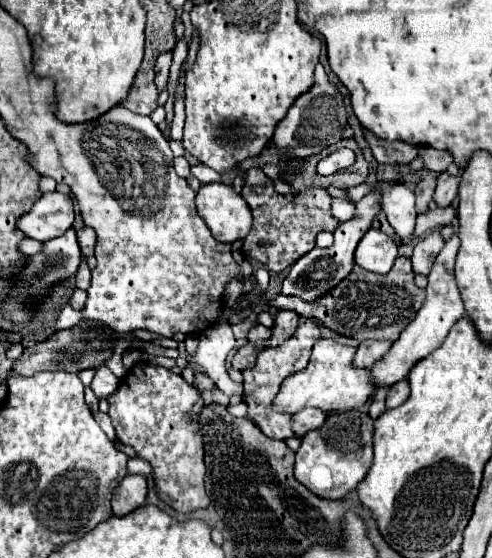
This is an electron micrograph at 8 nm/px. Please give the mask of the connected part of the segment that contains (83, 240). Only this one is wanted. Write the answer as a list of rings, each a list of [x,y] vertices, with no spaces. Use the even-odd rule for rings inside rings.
[[[82,228],[78,232],[78,242],[80,250],[84,256],[94,256],[94,246],[96,246],[96,232],[92,228]]]

